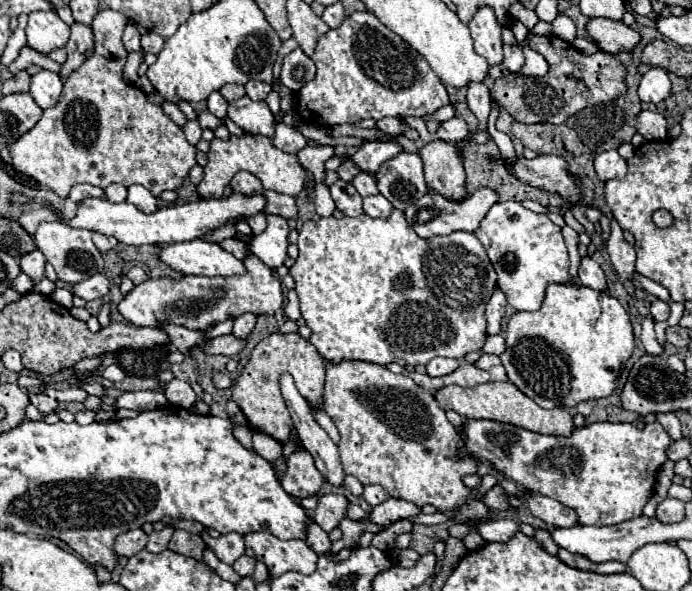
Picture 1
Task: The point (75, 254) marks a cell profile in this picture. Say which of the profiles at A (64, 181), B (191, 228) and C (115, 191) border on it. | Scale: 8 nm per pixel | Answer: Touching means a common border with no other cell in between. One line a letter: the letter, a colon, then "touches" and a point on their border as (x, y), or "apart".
A: apart
B: touches (74, 227)
C: apart

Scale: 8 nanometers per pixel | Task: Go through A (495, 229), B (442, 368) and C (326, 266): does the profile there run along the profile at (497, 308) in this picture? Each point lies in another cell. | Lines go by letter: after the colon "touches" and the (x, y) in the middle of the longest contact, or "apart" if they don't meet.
A: touches (504, 294)
B: apart
C: touches (485, 309)

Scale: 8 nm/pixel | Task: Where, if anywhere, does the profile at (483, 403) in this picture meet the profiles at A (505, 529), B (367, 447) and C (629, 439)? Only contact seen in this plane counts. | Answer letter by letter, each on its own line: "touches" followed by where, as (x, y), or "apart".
A: apart
B: touches (438, 403)
C: touches (521, 427)

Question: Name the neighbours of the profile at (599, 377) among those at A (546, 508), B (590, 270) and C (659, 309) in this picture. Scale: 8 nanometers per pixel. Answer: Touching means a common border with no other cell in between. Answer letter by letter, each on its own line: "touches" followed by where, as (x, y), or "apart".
A: apart
B: touches (590, 287)
C: apart

